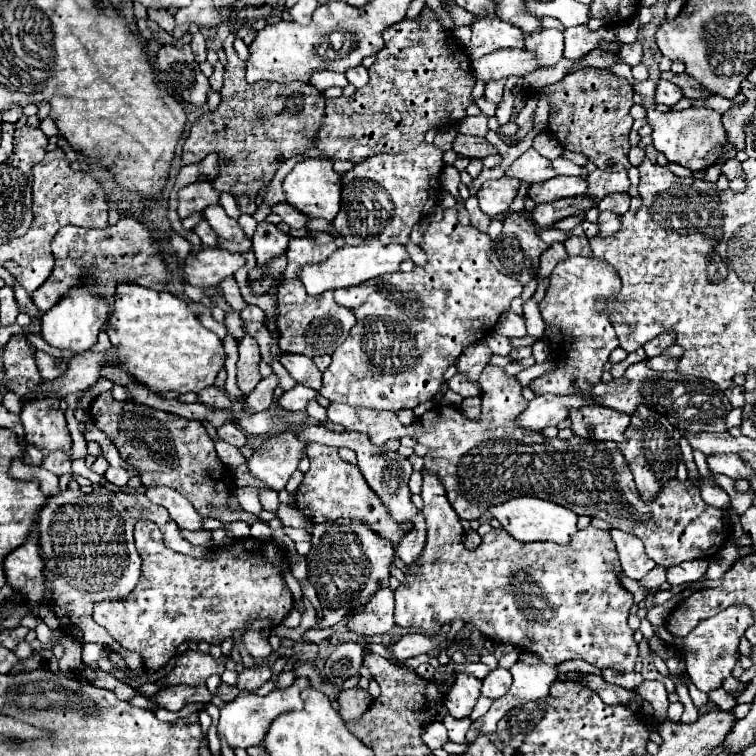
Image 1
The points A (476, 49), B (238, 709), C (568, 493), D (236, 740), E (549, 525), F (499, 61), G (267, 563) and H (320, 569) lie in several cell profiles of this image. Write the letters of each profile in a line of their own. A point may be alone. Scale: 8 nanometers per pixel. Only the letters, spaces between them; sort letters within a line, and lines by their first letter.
A
B D
C
E
F
G
H

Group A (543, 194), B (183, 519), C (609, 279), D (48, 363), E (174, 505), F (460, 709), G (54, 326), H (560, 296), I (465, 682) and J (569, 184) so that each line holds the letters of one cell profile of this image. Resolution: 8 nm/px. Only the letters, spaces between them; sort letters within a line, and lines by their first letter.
A J
B E
C H
D
F I
G

